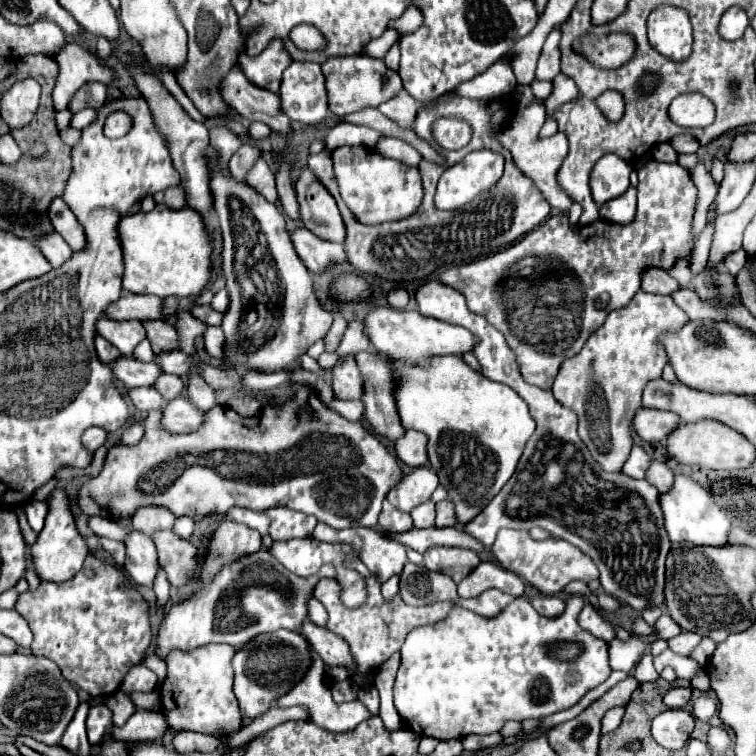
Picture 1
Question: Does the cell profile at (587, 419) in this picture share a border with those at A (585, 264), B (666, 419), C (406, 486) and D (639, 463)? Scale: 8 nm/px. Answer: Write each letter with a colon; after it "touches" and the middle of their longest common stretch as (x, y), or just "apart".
A: touches (595, 331)
B: touches (631, 421)
C: apart
D: touches (627, 457)

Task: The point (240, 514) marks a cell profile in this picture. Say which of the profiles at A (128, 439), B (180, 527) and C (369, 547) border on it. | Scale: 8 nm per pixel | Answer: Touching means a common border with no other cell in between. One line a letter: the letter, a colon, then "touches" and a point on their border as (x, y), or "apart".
A: apart
B: apart
C: apart

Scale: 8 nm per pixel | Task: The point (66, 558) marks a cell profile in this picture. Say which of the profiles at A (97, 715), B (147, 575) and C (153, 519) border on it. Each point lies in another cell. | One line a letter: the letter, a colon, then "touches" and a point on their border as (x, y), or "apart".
A: apart
B: apart
C: apart

